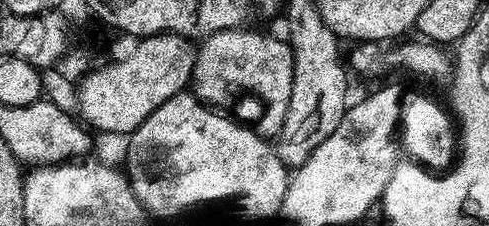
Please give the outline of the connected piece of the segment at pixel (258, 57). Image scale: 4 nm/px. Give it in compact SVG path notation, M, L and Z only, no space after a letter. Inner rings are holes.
M250 28L215 32L197 46L191 93L213 108L240 94L254 94L265 102L265 111L255 123L255 129L266 140L276 139L287 116L287 100L291 100L293 79L293 48L284 37L272 38Z

